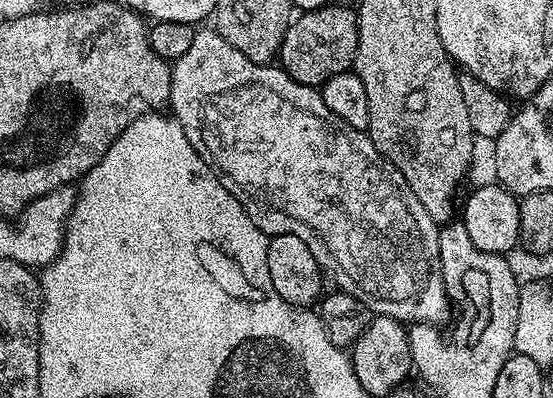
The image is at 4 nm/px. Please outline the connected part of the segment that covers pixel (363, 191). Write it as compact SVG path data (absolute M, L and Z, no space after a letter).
M215 30L194 31L193 41L191 47L187 49L187 54L183 54L183 58L179 58L172 65L172 69L173 77L168 103L172 115L179 122L179 126L183 126L183 134L187 134L187 142L191 142L193 149L221 177L223 186L244 206L249 217L255 222L255 226L259 226L259 230L263 230L265 235L270 238L279 234L295 234L299 238L303 238L303 242L307 242L307 246L321 263L322 269L328 275L330 272L337 279L336 287L342 292L351 294L359 302L363 302L363 306L367 306L370 313L390 316L406 325L444 325L444 320L449 316L451 301L445 289L441 269L439 225L431 218L431 214L427 214L427 210L423 210L423 202L419 202L419 198L415 198L415 190L411 190L407 178L403 174L399 174L399 170L385 159L385 155L374 146L373 140L362 129L347 126L347 122L343 122L343 118L331 114L331 110L327 110L327 102L323 102L320 91L314 85L295 82L280 66L251 62L251 58L239 54L239 50L235 50L231 46L231 42L227 42Z

